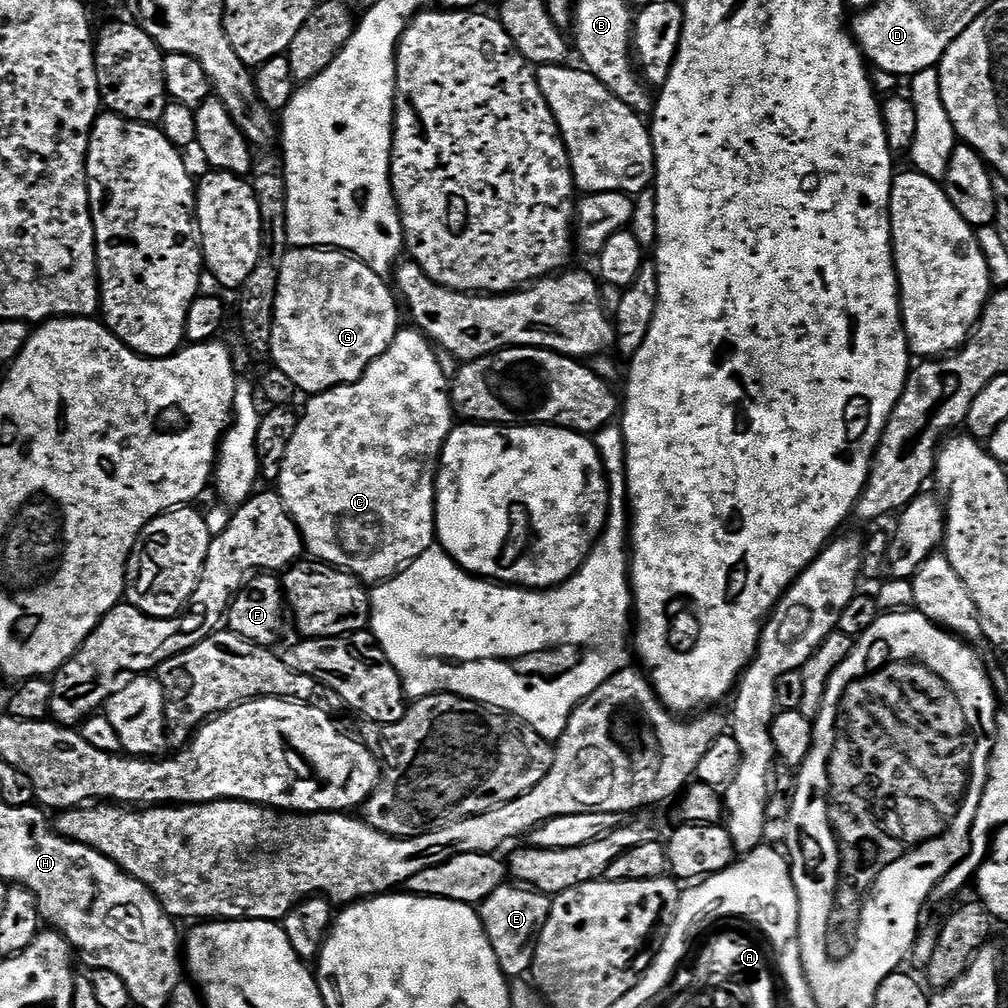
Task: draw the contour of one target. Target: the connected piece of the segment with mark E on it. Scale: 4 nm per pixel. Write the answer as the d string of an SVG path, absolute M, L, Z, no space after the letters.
M512 882L501 884L498 890L494 890L494 894L487 896L478 905L486 938L490 938L490 946L494 946L498 966L505 976L524 978L531 973L538 938L542 934L542 926L546 926L546 918L550 918L551 905L552 897L544 892L537 892L531 886L517 886Z

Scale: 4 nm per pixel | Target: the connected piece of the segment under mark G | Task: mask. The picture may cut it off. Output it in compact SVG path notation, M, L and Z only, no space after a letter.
M291 247L283 256L278 294L275 295L269 352L273 365L282 370L301 393L308 388L321 388L325 392L342 384L353 384L364 376L370 362L376 361L389 348L400 331L398 306L397 295L385 277L374 273L374 270L348 252Z

